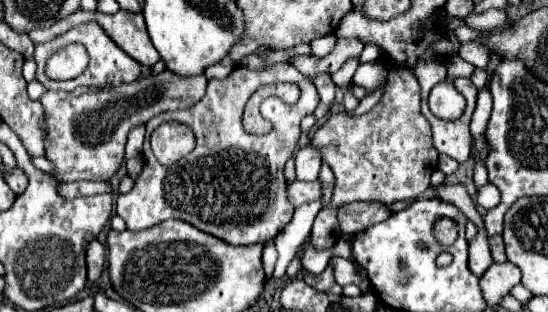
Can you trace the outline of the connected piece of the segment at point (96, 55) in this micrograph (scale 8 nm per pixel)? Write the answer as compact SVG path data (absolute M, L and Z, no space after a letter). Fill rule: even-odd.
M86 22L86 24L80 24L76 28L72 28L70 32L62 34L62 36L56 36L54 40L48 40L44 44L36 44L36 50L34 50L34 60L36 60L36 80L48 88L48 90L74 90L78 86L118 86L118 84L124 84L124 82L132 82L138 78L140 74L140 64L136 64L136 60L128 58L128 54L124 54L124 50L120 50L120 46L116 46L116 42L112 42L112 38L108 38L108 34L100 28L98 22ZM70 42L82 42L88 50L88 56L90 56L90 64L86 68L84 74L80 74L78 78L74 80L66 80L66 82L56 82L56 80L48 80L42 72L42 64L46 60L46 54L58 50L60 46L66 46Z

